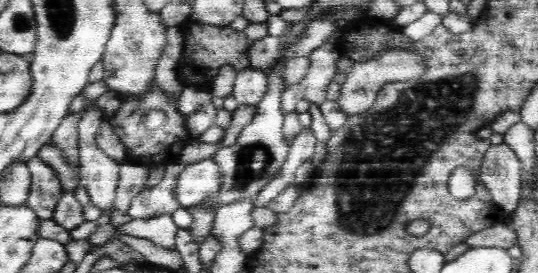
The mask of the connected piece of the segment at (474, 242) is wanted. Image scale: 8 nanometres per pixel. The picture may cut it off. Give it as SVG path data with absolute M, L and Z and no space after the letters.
M509 223L488 226L465 240L466 248L492 247L504 254L509 248L519 245L515 229Z

